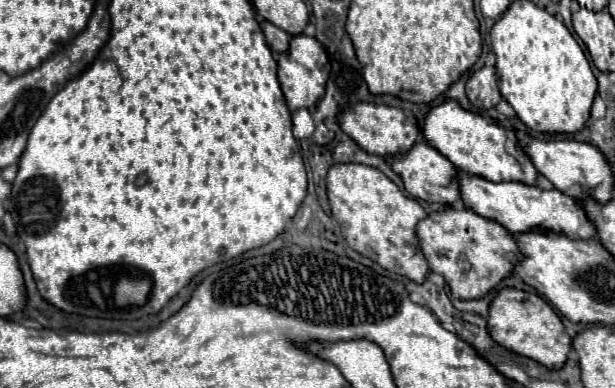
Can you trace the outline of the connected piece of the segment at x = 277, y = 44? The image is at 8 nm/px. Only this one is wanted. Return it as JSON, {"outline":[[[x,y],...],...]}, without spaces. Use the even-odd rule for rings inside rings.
{"outline":[[[261,21],[261,31],[265,35],[265,41],[269,45],[269,49],[273,53],[283,53],[287,51],[289,47],[289,33],[285,33],[283,29],[275,27],[273,23],[267,23],[267,21]]]}

